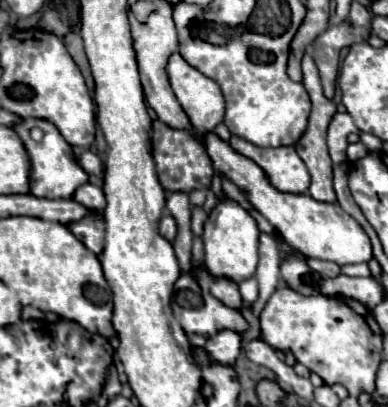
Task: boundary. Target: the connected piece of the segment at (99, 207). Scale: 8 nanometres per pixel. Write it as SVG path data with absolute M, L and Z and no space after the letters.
M90 182L84 184L84 186L80 186L74 192L74 200L80 202L80 204L84 204L92 212L98 212L98 214L102 214L104 208L106 208L106 198L104 198L102 188L98 188L98 186L90 184Z

